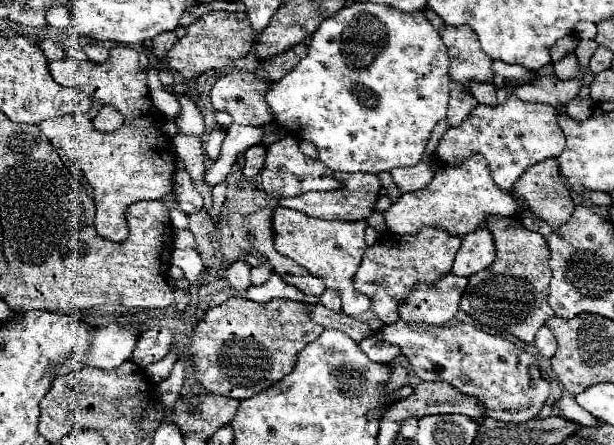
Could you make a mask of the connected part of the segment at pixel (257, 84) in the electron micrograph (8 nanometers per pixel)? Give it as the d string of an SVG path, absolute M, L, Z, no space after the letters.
M229 71L211 89L211 103L227 111L237 125L269 125L271 109L265 103L267 83L253 73Z

